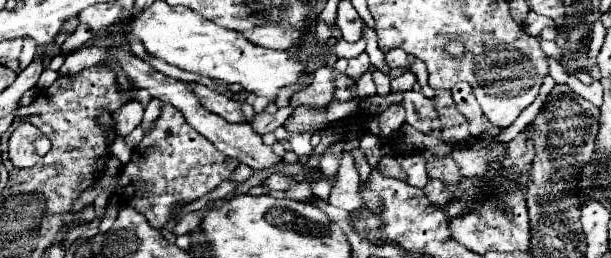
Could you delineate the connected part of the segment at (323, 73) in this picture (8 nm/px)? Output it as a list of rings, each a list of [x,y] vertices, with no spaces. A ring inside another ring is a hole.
[[[340,58],[334,66],[324,64],[322,68],[318,68],[314,72],[314,82],[308,88],[292,94],[292,98],[290,98],[292,110],[298,108],[298,106],[308,106],[308,108],[314,108],[314,110],[322,110],[334,98],[334,74],[344,72],[346,62],[348,62],[346,58]]]

